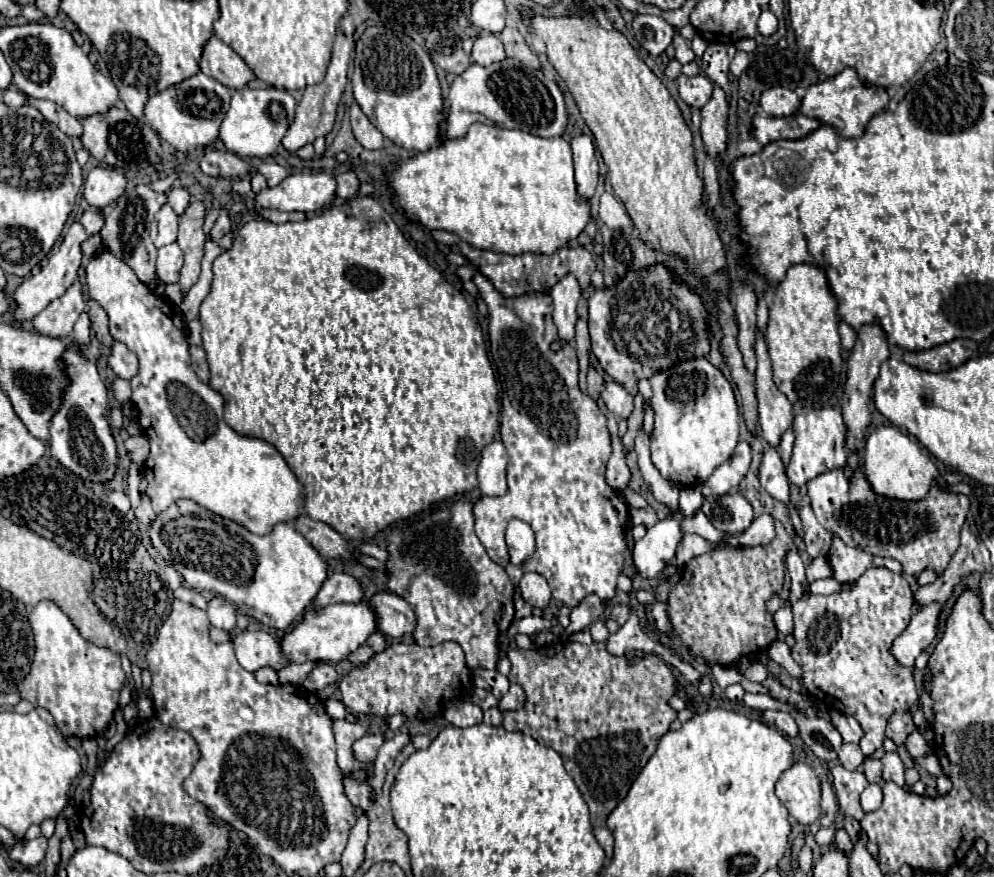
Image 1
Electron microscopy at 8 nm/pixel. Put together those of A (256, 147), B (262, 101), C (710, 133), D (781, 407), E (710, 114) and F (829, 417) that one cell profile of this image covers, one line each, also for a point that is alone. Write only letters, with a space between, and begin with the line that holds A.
A B
C E
D
F

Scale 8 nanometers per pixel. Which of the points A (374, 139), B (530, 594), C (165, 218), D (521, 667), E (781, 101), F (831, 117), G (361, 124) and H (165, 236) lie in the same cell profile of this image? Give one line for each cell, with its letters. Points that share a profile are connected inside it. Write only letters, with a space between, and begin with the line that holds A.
A G
B
C H
D
E
F

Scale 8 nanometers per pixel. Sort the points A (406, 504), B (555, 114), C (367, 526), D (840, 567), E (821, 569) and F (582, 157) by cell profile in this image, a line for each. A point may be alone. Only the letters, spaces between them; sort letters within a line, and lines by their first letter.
A C
B
D
E
F

